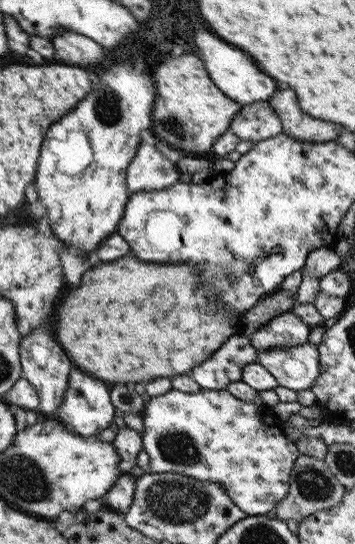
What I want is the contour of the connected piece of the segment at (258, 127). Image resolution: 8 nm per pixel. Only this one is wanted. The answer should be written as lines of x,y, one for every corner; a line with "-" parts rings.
268,101
243,105
230,120
230,131
240,140
257,142
282,132
280,118

